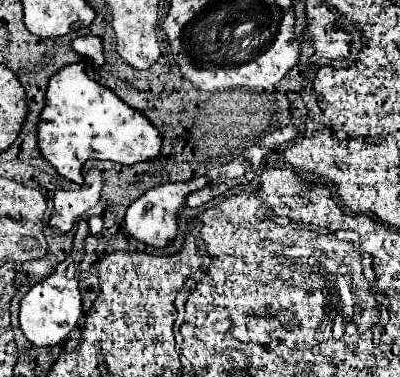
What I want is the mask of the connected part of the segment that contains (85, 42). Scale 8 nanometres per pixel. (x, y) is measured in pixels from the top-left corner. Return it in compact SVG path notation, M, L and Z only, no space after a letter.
M78 36L72 40L72 48L76 54L80 54L86 60L92 60L96 66L104 64L104 54L102 54L102 40L98 36Z

